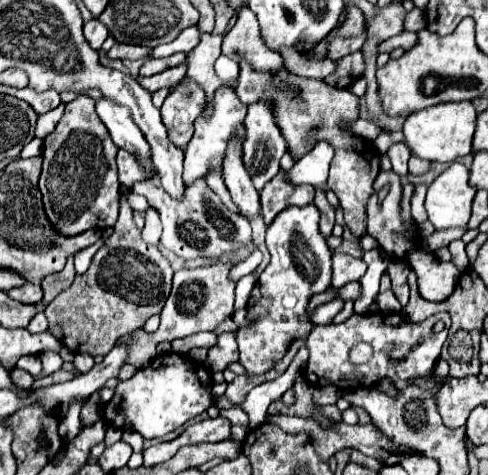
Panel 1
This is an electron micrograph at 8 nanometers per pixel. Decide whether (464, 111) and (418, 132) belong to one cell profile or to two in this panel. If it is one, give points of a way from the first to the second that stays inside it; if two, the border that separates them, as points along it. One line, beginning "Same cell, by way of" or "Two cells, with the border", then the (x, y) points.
Same cell, by way of (441, 123)

